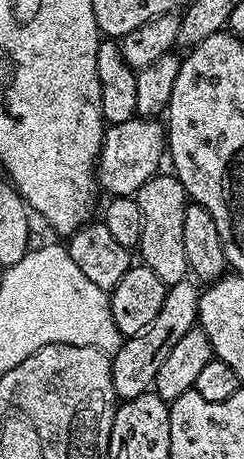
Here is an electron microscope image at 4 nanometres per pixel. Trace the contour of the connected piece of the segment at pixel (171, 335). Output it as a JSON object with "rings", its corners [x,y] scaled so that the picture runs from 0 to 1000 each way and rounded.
{"rings":[[[762,610],[689,625],[668,654],[668,671],[652,671],[652,688],[619,697],[619,706],[586,723],[512,736],[455,786],[455,837],[484,869],[549,867],[574,858],[607,858],[627,850],[627,830],[652,810],[668,784],[684,784],[701,758],[717,758],[762,723],[783,723],[807,708],[807,673],[824,651],[824,632],[791,625],[787,612]]]}

